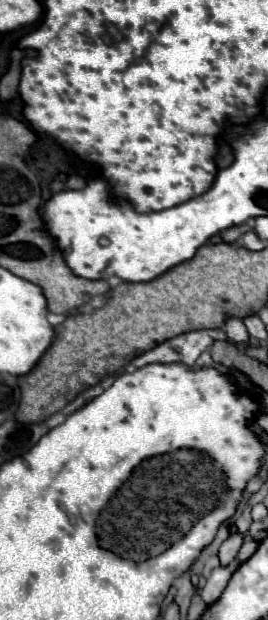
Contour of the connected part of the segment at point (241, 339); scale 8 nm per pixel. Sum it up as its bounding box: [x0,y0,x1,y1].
[224,318,248,344]

